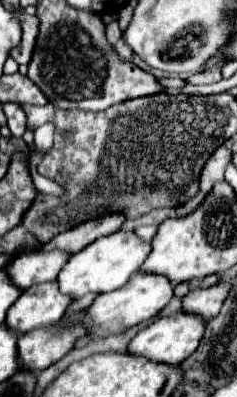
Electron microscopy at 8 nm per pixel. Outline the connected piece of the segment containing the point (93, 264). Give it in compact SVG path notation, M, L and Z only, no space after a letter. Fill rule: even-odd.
M117 231L111 233L109 237L101 237L97 241L93 241L91 245L87 245L83 251L75 253L65 267L61 269L57 283L59 283L59 291L63 295L69 295L73 301L81 299L87 293L107 293L113 291L117 287L123 287L129 277L139 271L141 263L147 259L151 251L149 243L143 243L133 231Z

